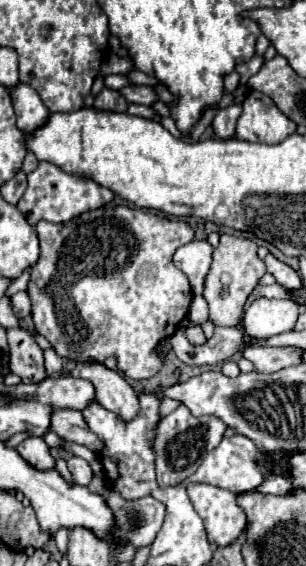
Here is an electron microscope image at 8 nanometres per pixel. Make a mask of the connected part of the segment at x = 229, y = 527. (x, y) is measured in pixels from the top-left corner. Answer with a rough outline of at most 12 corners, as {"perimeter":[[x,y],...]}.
{"perimeter":[[188,484],[212,546],[228,546],[246,530],[234,492]]}

